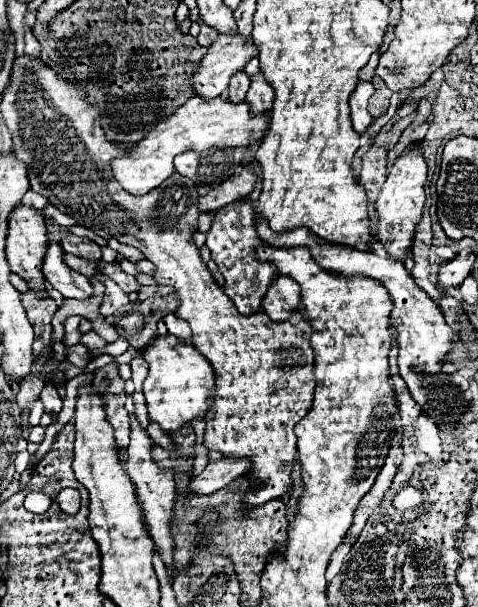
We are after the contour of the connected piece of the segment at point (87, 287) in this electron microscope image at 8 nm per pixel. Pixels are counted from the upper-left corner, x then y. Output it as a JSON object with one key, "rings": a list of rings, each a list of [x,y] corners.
{"rings":[[[49,243],[49,251],[45,255],[45,261],[43,261],[43,273],[45,273],[45,279],[53,285],[53,289],[57,289],[63,297],[69,297],[69,299],[89,299],[95,295],[93,291],[93,285],[91,281],[77,273],[77,271],[71,271],[63,259],[61,259],[61,245],[57,243]]]}

